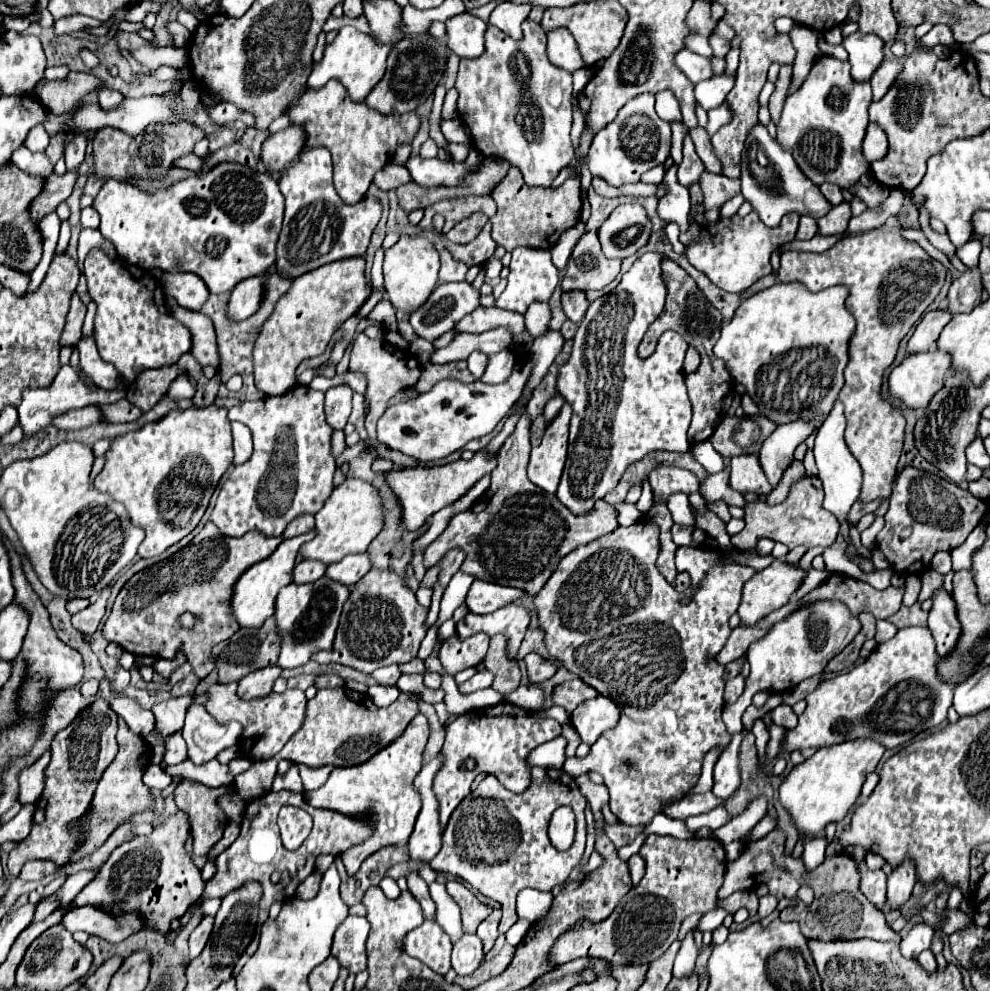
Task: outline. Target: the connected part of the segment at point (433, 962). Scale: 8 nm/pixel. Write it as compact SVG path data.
M426 920L422 926L408 932L402 940L402 950L418 958L438 974L446 974L450 970L452 942L450 936L436 922Z

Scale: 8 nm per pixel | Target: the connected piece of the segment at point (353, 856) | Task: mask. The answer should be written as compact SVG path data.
M419 713L408 724L404 734L396 738L388 748L380 750L360 766L334 768L322 788L306 794L306 802L316 802L316 808L328 808L354 818L371 817L375 820L372 836L362 844L350 846L340 856L348 876L354 876L360 864L376 850L384 846L404 846L408 842L412 826L420 812L420 794L414 790L414 778L422 768L422 752L426 748L428 734L428 720Z

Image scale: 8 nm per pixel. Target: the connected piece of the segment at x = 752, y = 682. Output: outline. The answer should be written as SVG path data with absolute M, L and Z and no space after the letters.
M824 600L810 602L794 610L782 622L776 622L768 630L768 634L752 642L752 646L746 652L746 658L750 662L746 688L734 704L724 708L724 724L728 732L736 734L742 730L740 718L744 710L750 706L750 700L756 692L770 692L770 694L790 692L802 680L820 674L826 668L826 664L856 638L858 632L860 632L858 616L850 614L850 610L842 606L842 602L824 602Z

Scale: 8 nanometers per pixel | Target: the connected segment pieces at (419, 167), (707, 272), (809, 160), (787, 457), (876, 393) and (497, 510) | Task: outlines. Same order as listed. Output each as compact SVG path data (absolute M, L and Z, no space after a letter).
M472 148L466 162L442 162L438 158L424 160L420 156L410 156L404 166L408 168L412 180L420 186L456 186L464 182L466 174L470 174L480 160L482 156Z
M692 182L688 186L688 190L690 190L690 202L692 202L692 210L688 214L690 222L694 222L694 224L700 226L700 232L698 232L696 240L686 246L686 258L688 258L688 262L698 272L702 272L704 276L708 276L718 288L722 288L726 292L734 292L734 294L744 292L758 278L768 276L772 272L770 254L780 244L794 240L794 234L796 234L796 228L798 228L798 214L796 212L786 214L776 228L764 226L756 212L750 212L744 218L740 218L738 214L734 214L730 218L720 216L716 222L710 224L704 218L704 194L700 190L700 184Z
M822 56L814 62L804 84L786 100L782 116L776 124L776 140L784 150L792 150L792 156L800 170L816 182L838 184L850 188L870 170L870 164L862 156L862 140L868 126L868 106L872 102L870 82L854 82L850 78L850 64L830 56Z
M790 422L778 426L762 444L758 456L762 470L772 486L776 486L784 474L784 470L794 460L794 450L802 444L814 430L818 430L818 422Z
M870 230L856 236L848 236L822 254L796 252L796 250L788 250L782 254L782 266L778 270L780 282L802 282L810 292L818 292L836 284L844 284L850 288L846 308L856 318L856 334L850 342L850 362L844 370L846 386L840 392L840 400L846 406L844 440L848 442L848 450L852 450L854 458L860 462L862 468L862 492L858 500L864 504L872 500L890 498L898 458L904 444L904 426L906 426L904 416L900 410L896 410L890 402L882 400L880 396L884 372L894 362L902 338L910 332L910 328L920 320L922 312L938 296L944 278L946 278L946 268L938 260L930 258L916 242L906 242L898 234L884 230Z
M522 412L516 430L498 452L498 466L492 470L492 486L470 510L452 516L448 528L426 548L426 568L432 568L450 548L460 546L466 552L462 572L536 596L566 554L618 528L616 510L604 500L596 502L588 516L574 516L554 494L540 490L528 480L530 424L528 412Z

